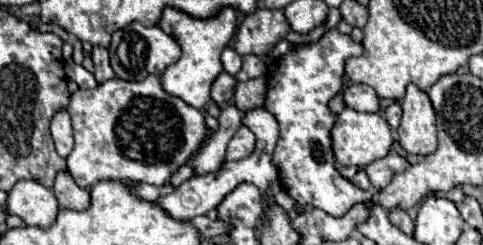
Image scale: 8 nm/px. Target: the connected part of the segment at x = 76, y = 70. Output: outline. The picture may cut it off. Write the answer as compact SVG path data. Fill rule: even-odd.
M66 61L66 75L68 75L68 79L76 81L80 87L96 87L98 85L96 77L90 71L86 71L82 65L76 65L74 61Z

